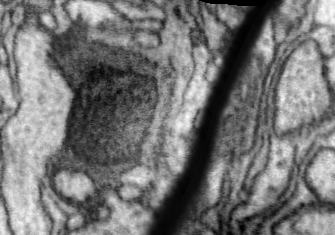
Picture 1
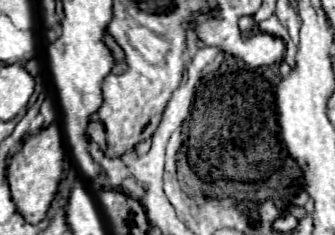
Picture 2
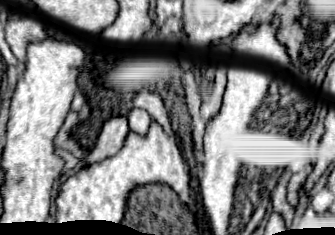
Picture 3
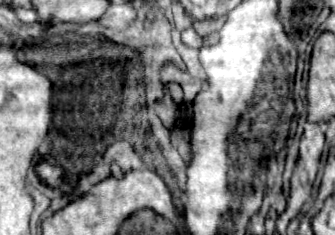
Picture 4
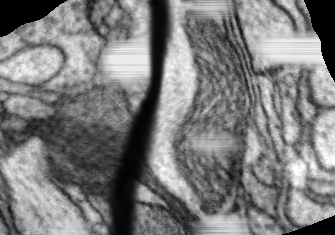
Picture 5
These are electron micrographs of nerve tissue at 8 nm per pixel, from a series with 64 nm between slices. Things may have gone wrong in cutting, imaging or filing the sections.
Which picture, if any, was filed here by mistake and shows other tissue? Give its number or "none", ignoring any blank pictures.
none

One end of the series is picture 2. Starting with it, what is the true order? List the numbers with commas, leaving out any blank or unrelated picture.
2, 1, 4, 3, 5

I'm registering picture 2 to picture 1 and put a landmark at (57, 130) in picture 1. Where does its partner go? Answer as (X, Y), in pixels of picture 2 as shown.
(285, 99)

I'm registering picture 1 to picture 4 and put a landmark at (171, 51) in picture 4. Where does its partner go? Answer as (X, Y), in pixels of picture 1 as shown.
(200, 73)

